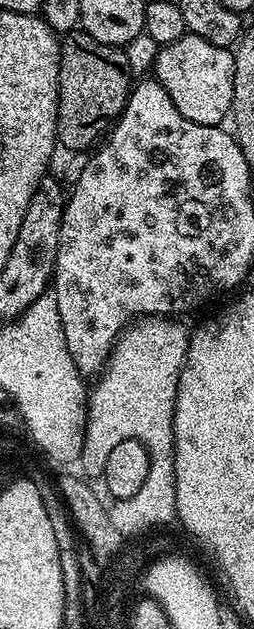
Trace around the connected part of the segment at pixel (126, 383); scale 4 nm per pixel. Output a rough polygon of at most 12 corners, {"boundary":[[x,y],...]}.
{"boundary":[[130,322],[87,395],[86,476],[134,439],[173,472],[174,408],[190,336]]}

